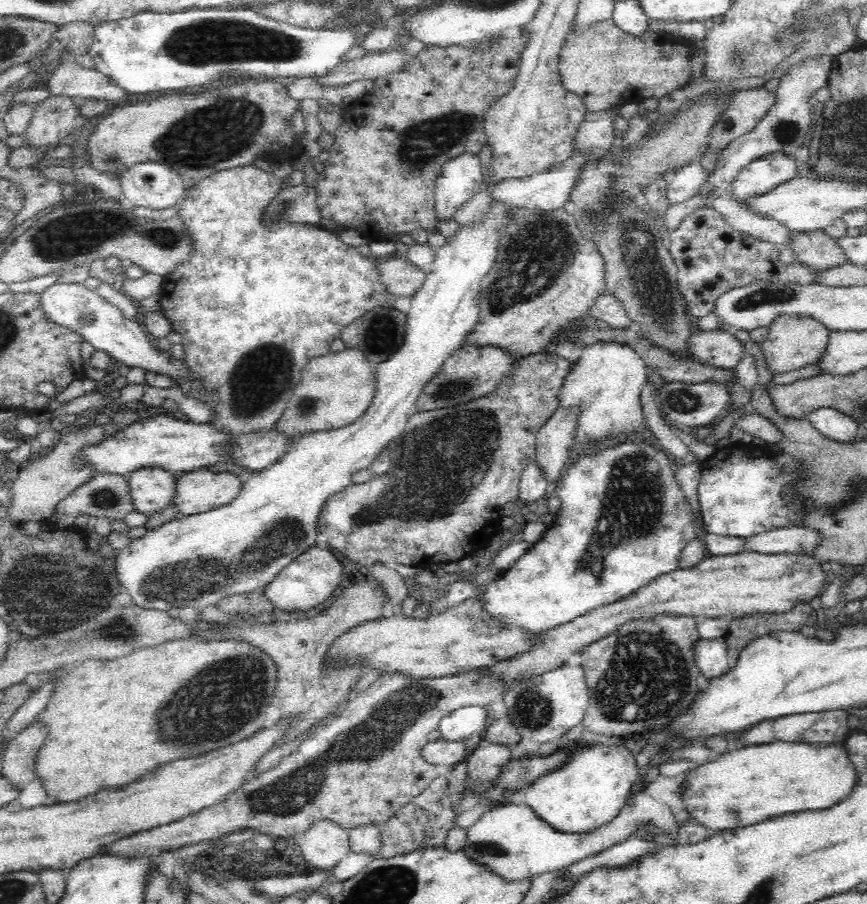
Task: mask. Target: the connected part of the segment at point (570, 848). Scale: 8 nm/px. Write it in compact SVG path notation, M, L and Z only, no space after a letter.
M648 789L638 790L634 794L628 792L624 806L612 820L586 832L560 832L540 818L531 806L504 803L486 810L471 827L467 827L469 835L463 849L468 856L487 864L506 880L532 879L606 850L634 835L643 826L650 825L671 832L678 830L683 824L676 820L666 803L660 803L648 794Z

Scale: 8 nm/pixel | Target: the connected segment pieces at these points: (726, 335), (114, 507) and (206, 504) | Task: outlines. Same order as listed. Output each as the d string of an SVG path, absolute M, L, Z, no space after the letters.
M725 329L699 330L689 341L698 361L718 368L733 369L746 354L742 342Z
M115 472L98 473L86 484L77 488L66 499L60 502L56 512L70 515L89 514L92 517L104 516L110 520L125 520L125 516L135 510L128 474L116 474Z
M209 469L187 472L177 480L177 491L173 504L178 507L179 516L190 516L230 504L243 489L245 476L228 471L213 472Z

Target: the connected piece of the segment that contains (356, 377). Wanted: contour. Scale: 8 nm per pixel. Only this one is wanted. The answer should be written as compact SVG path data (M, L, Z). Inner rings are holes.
M345 348L340 352L330 352L326 356L312 357L304 365L300 372L300 380L294 387L294 394L286 410L276 426L277 430L286 434L296 434L296 438L300 432L316 432L320 430L328 431L334 428L342 428L346 424L360 418L366 408L370 406L372 398L375 396L376 375L373 365L365 357L365 354L359 348Z

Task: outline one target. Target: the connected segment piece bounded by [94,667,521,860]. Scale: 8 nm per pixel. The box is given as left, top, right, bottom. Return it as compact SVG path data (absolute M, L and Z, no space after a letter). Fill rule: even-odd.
M490 667L468 669L452 676L424 678L412 676L411 674L404 674L399 670L384 672L365 690L362 690L356 696L352 696L352 700L348 702L346 710L344 710L338 718L334 717L334 720L332 720L330 724L319 726L312 735L308 736L298 744L296 750L282 757L277 766L266 772L262 772L251 779L244 780L244 782L240 784L240 788L237 788L234 792L230 792L230 794L228 794L228 796L218 804L208 806L204 808L204 810L196 812L196 814L185 816L184 818L171 822L170 824L163 824L162 826L147 831L130 834L130 836L122 836L122 838L118 838L118 840L114 840L114 842L110 842L110 844L100 846L100 848L94 852L94 855L108 855L124 859L139 859L140 857L146 857L157 860L162 853L171 852L184 845L196 844L196 842L200 842L201 840L210 840L213 838L220 839L233 831L244 829L245 827L253 829L256 833L270 834L273 837L292 837L297 832L306 832L308 826L310 826L310 822L316 820L316 818L329 818L330 820L341 824L347 831L348 828L356 826L358 822L368 822L368 820L375 820L377 824L382 826L385 820L388 820L396 810L402 808L405 804L408 804L415 796L418 796L420 792L422 792L424 788L434 780L434 778L436 778L436 768L438 768L438 766L436 764L430 764L422 756L423 748L428 744L428 734L430 733L430 730L434 731L439 729L443 716L446 716L449 712L452 712L457 708L464 706L484 706L489 708L496 698L500 698L500 696L506 692L507 687L510 686L512 682L518 680L518 675L521 675L521 672L520 674L503 674L503 672L497 672L497 670L493 670L493 668Z

